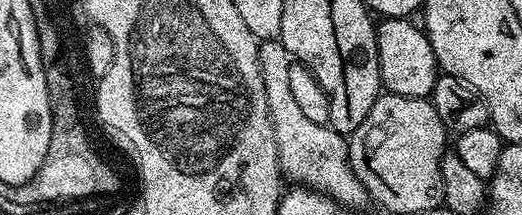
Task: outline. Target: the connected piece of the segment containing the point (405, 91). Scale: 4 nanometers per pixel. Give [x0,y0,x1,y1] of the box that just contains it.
[377,16,440,100]

